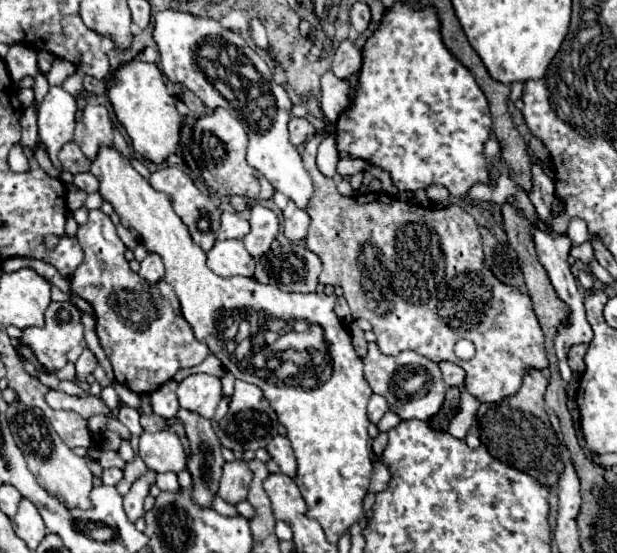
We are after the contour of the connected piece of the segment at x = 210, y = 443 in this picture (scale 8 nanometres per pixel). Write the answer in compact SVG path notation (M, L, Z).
M178 410L176 418L182 420L192 446L188 472L194 480L194 502L210 508L214 496L218 494L218 482L224 464L220 440L212 428L212 422L202 418L200 414Z

